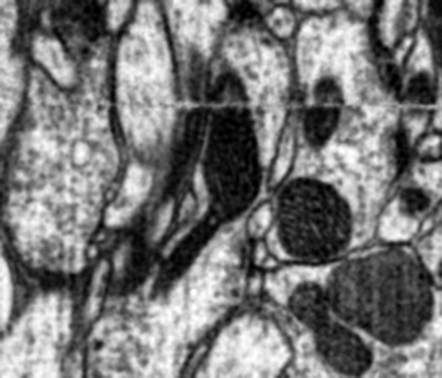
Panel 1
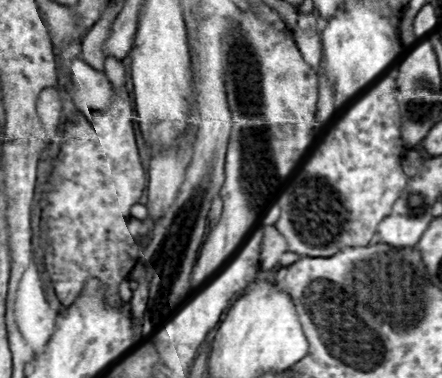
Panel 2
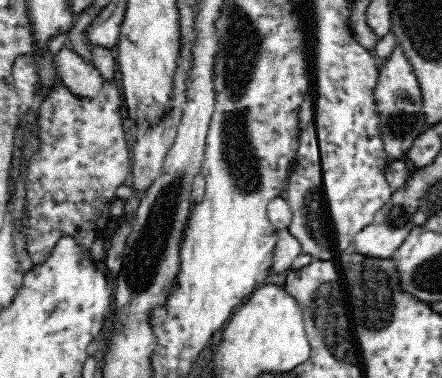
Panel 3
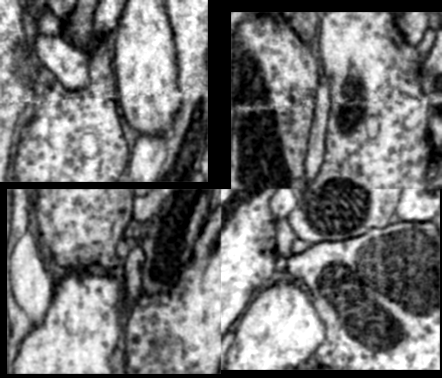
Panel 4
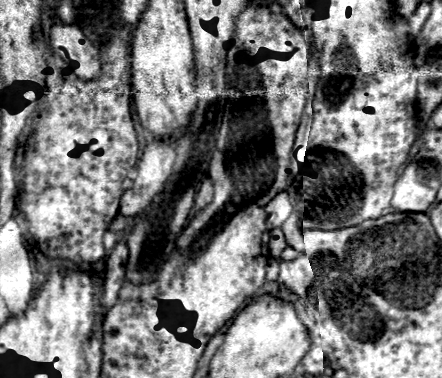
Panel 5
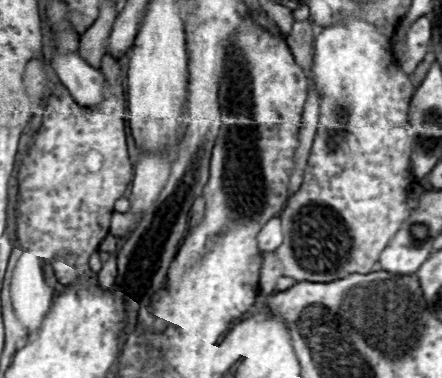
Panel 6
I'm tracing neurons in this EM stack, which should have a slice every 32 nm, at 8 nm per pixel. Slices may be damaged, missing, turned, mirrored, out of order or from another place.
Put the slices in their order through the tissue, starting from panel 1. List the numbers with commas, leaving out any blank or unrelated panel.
1, 5, 4, 6, 2, 3

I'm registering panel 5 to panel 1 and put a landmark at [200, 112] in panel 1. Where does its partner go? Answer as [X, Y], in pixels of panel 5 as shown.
[218, 101]

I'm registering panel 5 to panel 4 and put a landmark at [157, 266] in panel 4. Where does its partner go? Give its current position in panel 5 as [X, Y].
[140, 260]

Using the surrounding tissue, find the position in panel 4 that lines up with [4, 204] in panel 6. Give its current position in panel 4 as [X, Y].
[25, 200]

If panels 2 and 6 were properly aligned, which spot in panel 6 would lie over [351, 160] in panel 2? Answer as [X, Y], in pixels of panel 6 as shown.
[358, 192]

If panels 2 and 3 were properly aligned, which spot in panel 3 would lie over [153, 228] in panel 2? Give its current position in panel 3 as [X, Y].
[137, 208]

